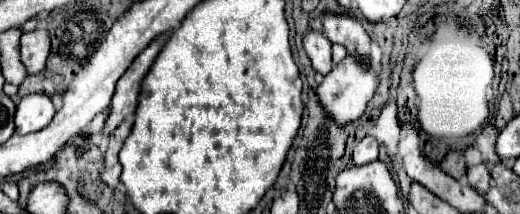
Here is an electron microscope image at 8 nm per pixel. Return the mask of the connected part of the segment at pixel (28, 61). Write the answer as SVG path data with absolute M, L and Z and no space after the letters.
M46 29L22 33L20 55L22 55L22 63L28 69L28 75L34 75L44 69L48 53L50 53L50 35Z

